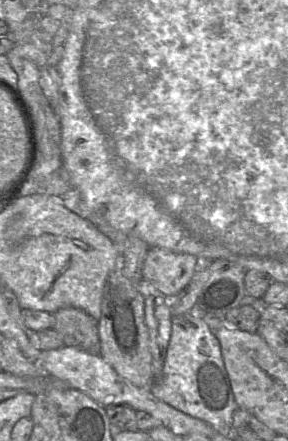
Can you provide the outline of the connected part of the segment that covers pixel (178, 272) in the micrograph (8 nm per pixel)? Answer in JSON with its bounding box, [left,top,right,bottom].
[143,247,200,300]

